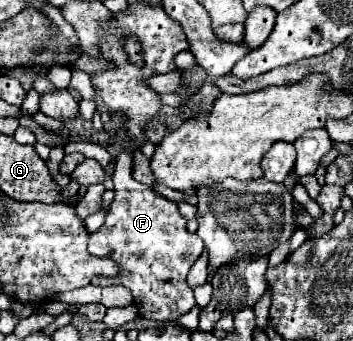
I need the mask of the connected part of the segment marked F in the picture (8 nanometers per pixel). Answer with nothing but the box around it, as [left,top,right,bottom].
[88,144,204,320]

